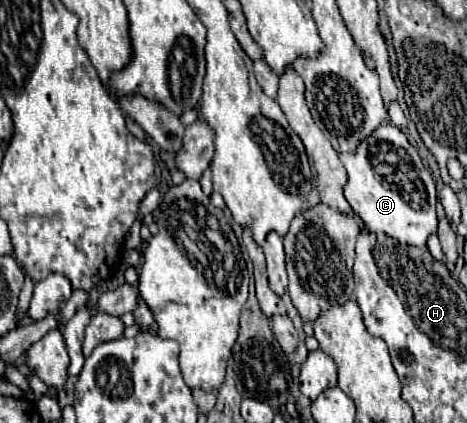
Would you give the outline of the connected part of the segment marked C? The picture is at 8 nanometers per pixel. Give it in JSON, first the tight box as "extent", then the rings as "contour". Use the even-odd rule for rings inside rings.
{"extent":[339,123,437,247],"contour":[[[383,123],[355,153],[341,153],[339,157],[349,175],[345,197],[367,229],[371,233],[385,233],[401,245],[425,247],[429,235],[437,233],[435,181],[405,133],[391,123]],[[419,171],[425,175],[419,175]]]}

